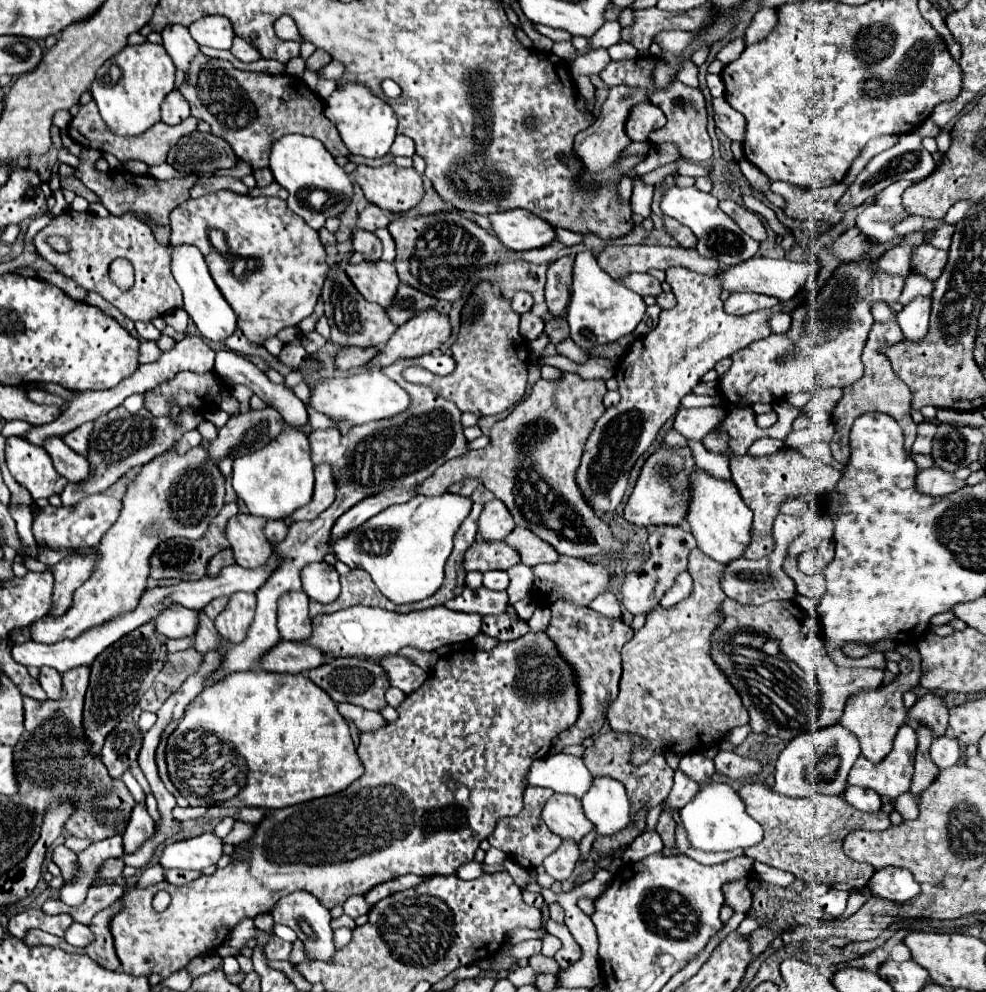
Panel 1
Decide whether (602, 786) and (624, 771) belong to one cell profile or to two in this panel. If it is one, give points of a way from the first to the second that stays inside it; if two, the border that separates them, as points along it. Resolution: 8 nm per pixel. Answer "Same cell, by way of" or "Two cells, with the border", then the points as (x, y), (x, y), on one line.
Two cells, with the border (593, 777), (618, 779), (625, 786), (630, 803), (630, 826), (619, 831), (618, 834), (614, 834), (612, 837), (597, 837)

